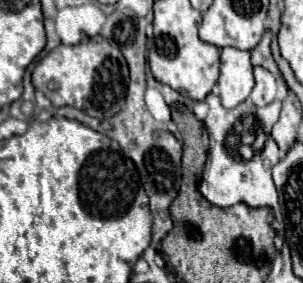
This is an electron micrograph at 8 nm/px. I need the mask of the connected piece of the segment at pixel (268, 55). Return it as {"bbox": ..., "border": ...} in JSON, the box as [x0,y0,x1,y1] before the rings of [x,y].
{"bbox":[252,32,282,82],"border":[[[266,32],[266,34],[262,36],[262,40],[260,40],[260,44],[252,50],[252,64],[254,64],[254,66],[268,68],[268,70],[278,78],[278,82],[282,82],[280,70],[278,70],[278,66],[276,66],[276,62],[274,62],[272,52],[270,52],[270,38],[272,38],[272,34]]]}

